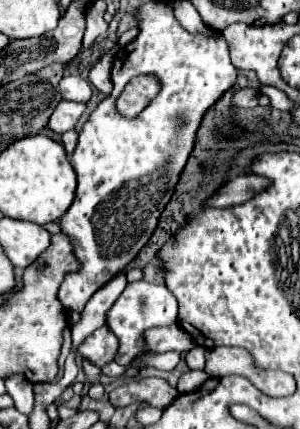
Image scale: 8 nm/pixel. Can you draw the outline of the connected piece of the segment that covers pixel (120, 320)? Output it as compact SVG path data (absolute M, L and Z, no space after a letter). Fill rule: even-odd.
M145 280L129 282L123 294L117 298L117 302L109 308L105 324L107 328L117 336L119 348L115 362L129 366L129 358L139 356L147 346L143 340L143 332L157 326L171 326L177 322L177 300L163 284L151 284Z

